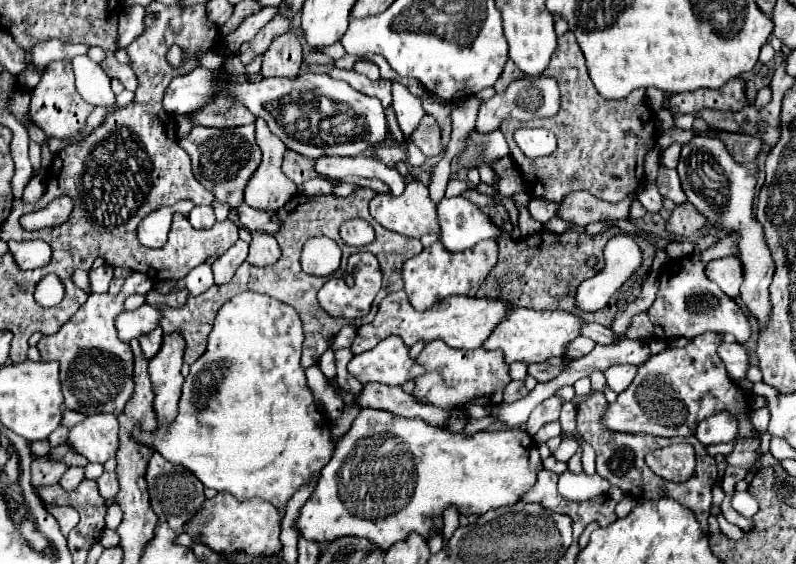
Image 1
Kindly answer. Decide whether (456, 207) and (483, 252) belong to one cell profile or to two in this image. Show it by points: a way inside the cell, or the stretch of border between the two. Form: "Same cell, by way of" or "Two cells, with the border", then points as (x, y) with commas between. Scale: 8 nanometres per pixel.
Two cells, with the border (439, 240), (443, 248), (451, 252), (466, 251), (466, 249), (471, 249), (482, 241), (497, 240)

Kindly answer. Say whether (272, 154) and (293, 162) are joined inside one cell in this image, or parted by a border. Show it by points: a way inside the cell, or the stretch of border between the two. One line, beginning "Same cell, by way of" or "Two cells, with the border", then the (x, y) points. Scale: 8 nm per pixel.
Two cells, with the border (287, 148), (282, 159), (281, 168), (284, 175), (298, 186)

